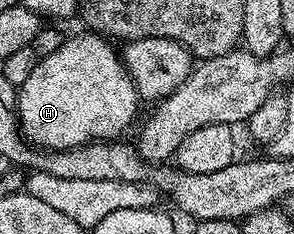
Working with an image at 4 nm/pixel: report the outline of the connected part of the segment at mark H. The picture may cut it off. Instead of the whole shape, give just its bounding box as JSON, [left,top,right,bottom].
[17,33,140,151]

